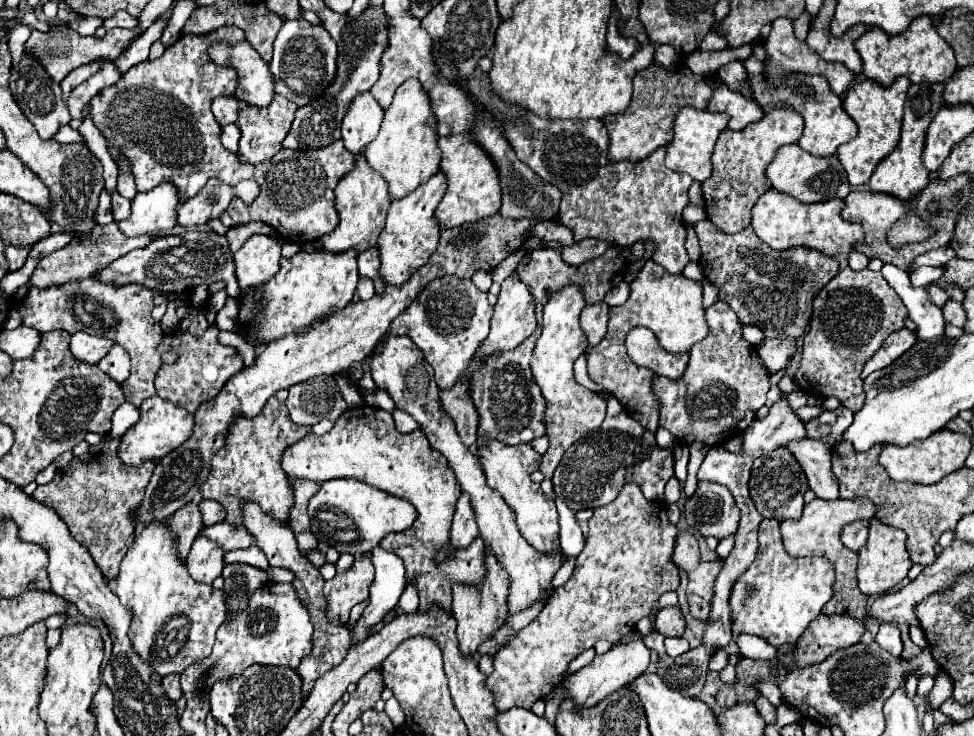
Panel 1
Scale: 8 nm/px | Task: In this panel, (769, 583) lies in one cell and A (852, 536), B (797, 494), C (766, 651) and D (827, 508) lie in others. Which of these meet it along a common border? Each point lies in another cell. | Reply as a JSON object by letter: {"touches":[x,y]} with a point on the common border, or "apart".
{"A":"apart","B":{"touches":[772,518]},"C":{"touches":[756,636]},"D":{"touches":[809,556]}}

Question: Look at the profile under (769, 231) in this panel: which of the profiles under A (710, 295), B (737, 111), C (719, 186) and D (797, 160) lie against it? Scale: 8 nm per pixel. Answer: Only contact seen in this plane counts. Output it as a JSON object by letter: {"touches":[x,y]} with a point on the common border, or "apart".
{"A":"apart","B":"apart","C":{"touches":[756,202]},"D":{"touches":[804,201]}}

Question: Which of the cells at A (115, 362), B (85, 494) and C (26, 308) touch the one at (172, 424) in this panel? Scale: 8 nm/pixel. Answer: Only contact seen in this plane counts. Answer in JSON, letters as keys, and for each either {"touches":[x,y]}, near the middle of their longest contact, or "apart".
{"A":"apart","B":{"touches":[130,464]},"C":{"touches":[146,399]}}

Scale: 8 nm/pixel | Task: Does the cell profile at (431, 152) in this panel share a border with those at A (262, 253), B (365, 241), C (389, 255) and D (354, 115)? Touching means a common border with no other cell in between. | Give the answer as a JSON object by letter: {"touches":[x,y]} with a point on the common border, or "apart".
{"A":"apart","B":{"touches":[379,174]},"C":{"touches":[416,187]},"D":{"touches":[378,131]}}

